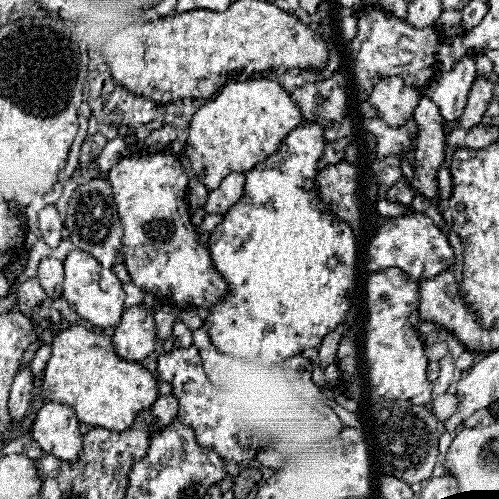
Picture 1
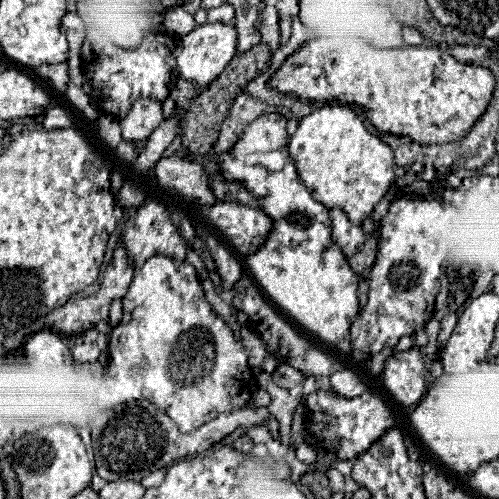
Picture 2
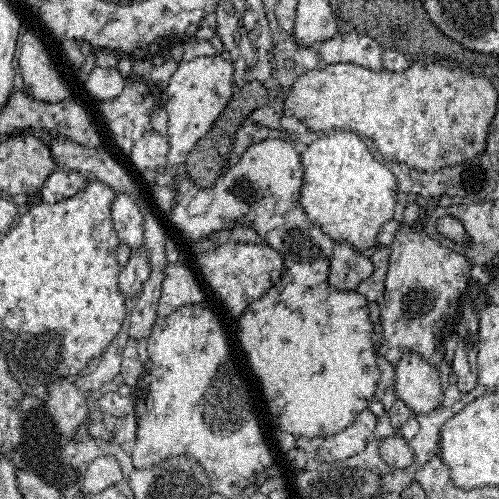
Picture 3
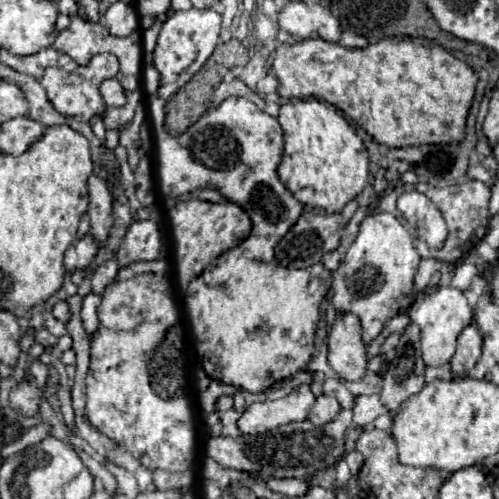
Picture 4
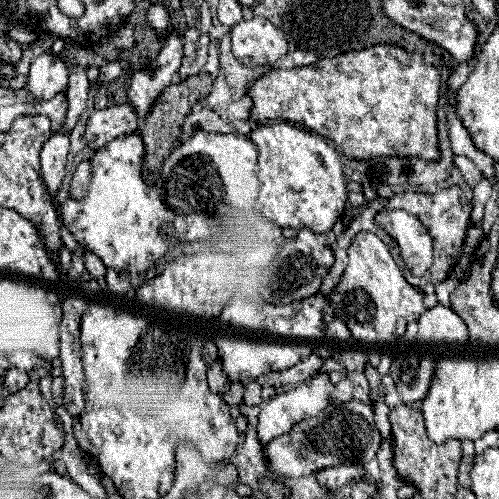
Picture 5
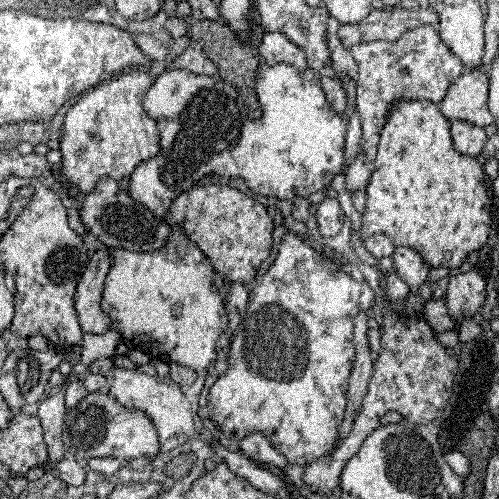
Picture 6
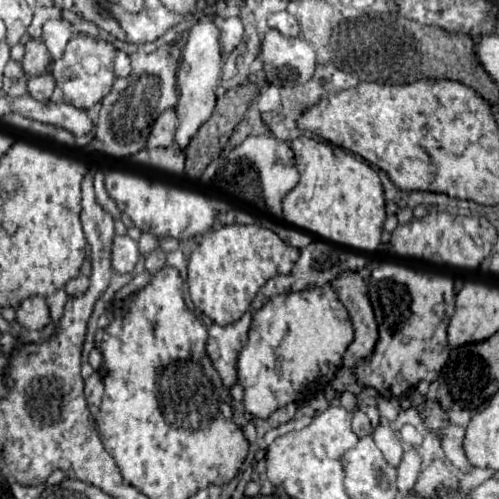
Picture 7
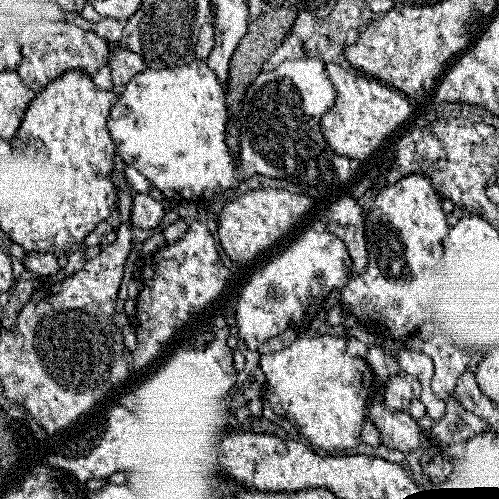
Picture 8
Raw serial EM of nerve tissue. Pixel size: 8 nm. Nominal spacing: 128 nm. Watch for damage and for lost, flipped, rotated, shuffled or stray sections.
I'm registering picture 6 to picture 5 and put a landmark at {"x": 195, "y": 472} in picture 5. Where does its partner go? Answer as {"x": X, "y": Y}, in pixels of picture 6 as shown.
{"x": 250, "y": 440}

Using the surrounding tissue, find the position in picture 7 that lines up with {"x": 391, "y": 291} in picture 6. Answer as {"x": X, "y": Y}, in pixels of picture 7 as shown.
{"x": 65, "y": 342}

